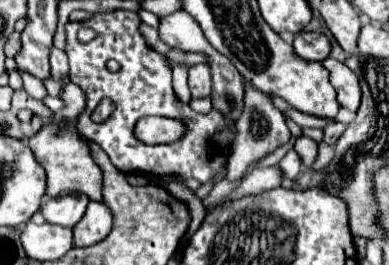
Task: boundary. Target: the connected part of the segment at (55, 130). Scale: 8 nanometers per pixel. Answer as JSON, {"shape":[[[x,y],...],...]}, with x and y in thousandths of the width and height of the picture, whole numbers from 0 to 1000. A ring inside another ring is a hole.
{"shape":[[[175,313],[154,358],[165,381],[165,404],[139,426],[134,464],[108,472],[108,487],[72,525],[72,555],[87,570],[93,600],[108,615],[123,660],[123,743],[149,743],[154,728],[216,728],[231,743],[231,758],[262,758],[262,638],[237,600],[231,555],[195,487],[195,449],[221,404],[216,343]]]}

